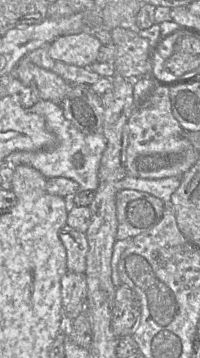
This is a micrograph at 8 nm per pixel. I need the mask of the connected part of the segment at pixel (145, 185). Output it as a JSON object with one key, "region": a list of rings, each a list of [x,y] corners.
{"region":[[[127,174],[117,183],[117,192],[123,189],[138,190],[160,198],[166,205],[171,205],[172,195],[179,188],[180,183],[181,177],[145,179]]]}

